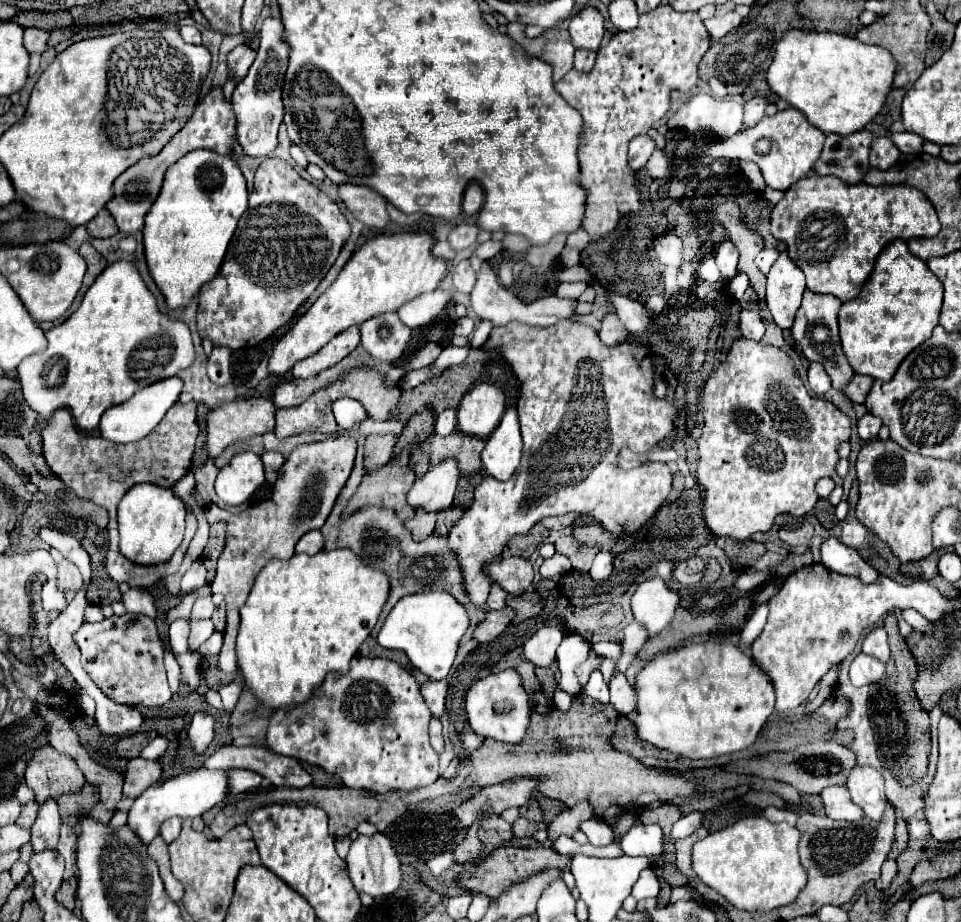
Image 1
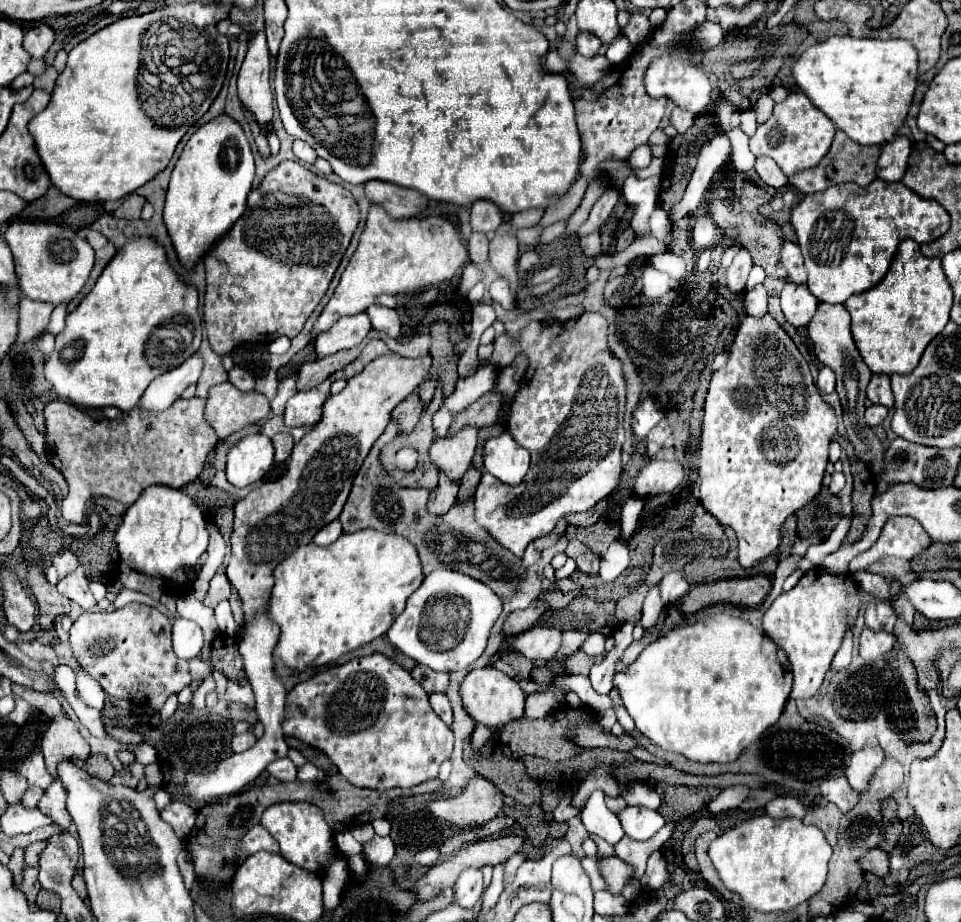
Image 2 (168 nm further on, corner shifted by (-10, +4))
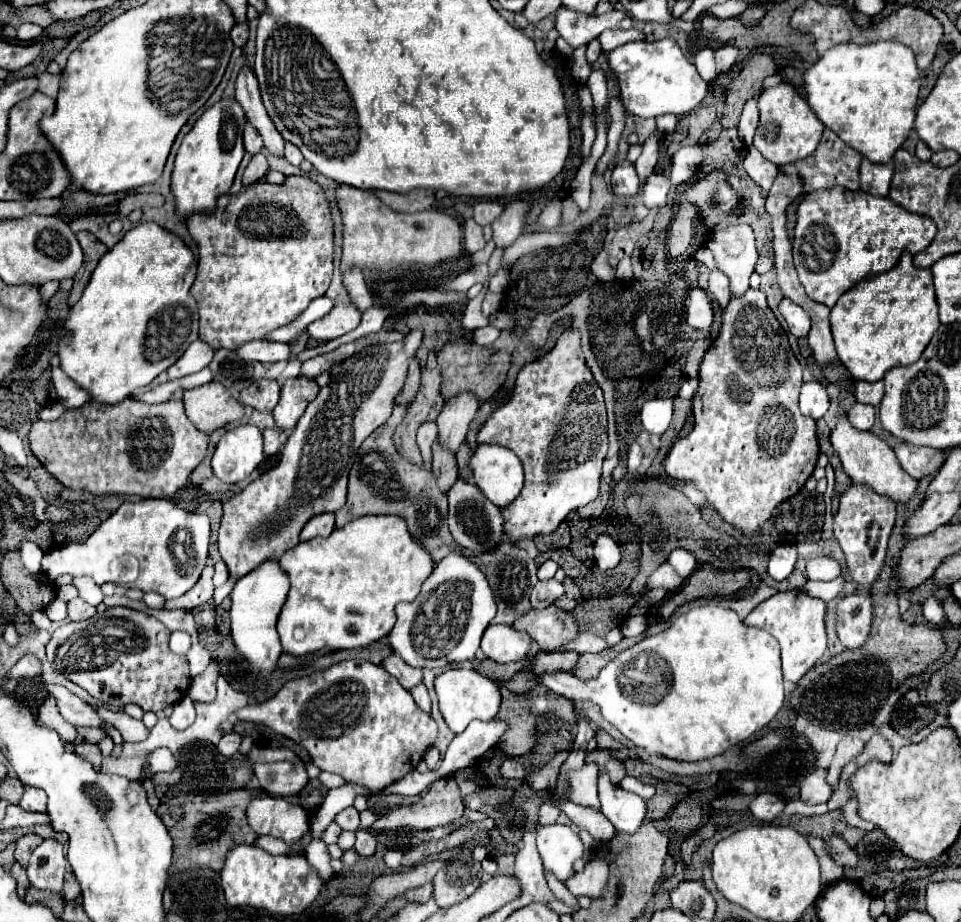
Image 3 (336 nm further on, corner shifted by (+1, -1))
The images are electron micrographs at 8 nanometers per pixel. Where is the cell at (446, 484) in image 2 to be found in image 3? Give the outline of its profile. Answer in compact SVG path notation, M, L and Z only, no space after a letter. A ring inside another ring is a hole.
M439 440L433 444L433 460L431 460L431 472L437 478L439 490L445 494L457 480L457 462L455 456L439 446Z

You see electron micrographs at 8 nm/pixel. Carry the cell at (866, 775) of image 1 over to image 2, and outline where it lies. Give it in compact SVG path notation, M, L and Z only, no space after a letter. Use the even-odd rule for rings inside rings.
M868 739L866 745L860 751L854 751L848 763L848 769L844 771L848 783L856 791L864 791L868 787L868 777L882 765L884 751L876 739Z

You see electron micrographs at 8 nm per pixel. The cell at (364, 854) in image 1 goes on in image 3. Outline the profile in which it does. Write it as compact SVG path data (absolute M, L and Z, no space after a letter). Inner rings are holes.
M357 830L357 842L355 842L357 854L371 856L371 854L375 854L375 848L377 848L377 842L375 842L373 834L365 832L365 830Z

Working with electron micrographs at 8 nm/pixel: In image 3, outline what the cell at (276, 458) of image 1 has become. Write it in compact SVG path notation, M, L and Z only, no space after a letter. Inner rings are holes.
M263 430L263 440L265 440L265 456L275 456L281 446L283 446L283 436L277 430Z

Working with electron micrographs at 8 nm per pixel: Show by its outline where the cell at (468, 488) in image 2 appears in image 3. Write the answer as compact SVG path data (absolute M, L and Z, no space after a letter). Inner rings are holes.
M463 442L463 446L461 446L461 450L457 452L457 466L459 466L459 478L461 480L465 480L465 482L471 482L471 478L469 478L469 472L467 472L467 464L469 464L469 460L471 460L471 454L473 454L473 450L467 446L467 442Z

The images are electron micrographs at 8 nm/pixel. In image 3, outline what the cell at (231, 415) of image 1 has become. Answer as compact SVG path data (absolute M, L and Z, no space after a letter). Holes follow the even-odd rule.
M209 382L199 388L185 390L183 402L189 420L205 434L211 434L245 416L243 404L235 400L231 392L219 382Z

